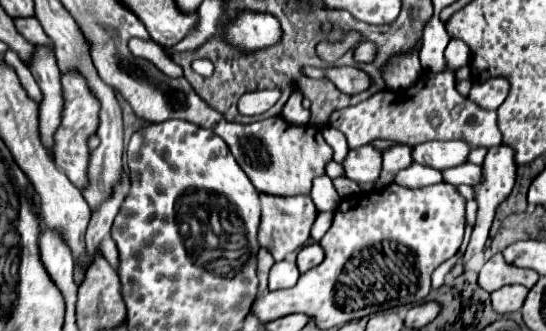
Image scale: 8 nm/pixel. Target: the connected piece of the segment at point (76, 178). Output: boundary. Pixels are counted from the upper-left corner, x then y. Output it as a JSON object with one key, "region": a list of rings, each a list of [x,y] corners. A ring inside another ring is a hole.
{"region":[[[68,70],[60,74],[64,108],[62,108],[62,122],[54,134],[54,158],[58,168],[68,176],[68,180],[76,188],[86,188],[88,184],[88,164],[90,164],[90,146],[88,138],[98,130],[98,112],[100,104],[98,98],[90,92],[88,80],[78,70]]]}

